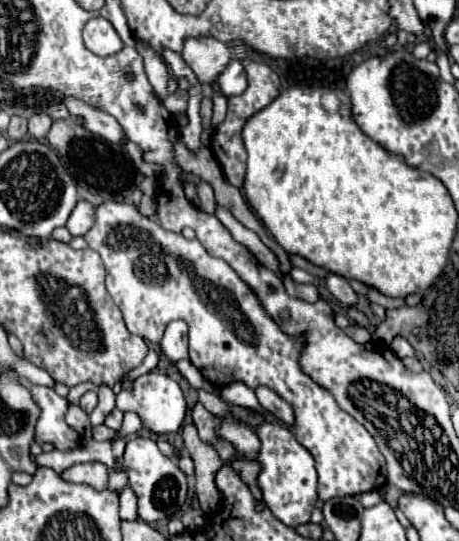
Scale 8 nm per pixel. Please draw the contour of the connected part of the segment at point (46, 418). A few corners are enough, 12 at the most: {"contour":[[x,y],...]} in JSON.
{"contour":[[25,383],[41,415],[35,441],[71,451],[81,435],[65,423],[67,399]]}

